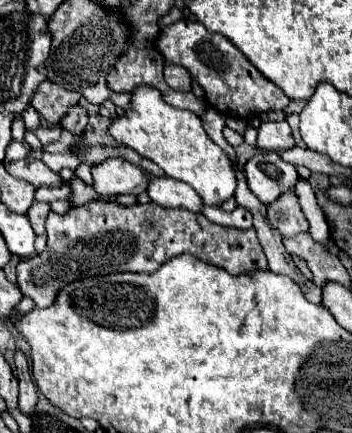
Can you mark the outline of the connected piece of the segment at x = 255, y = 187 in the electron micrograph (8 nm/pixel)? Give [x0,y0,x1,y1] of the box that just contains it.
[244,151,298,203]

